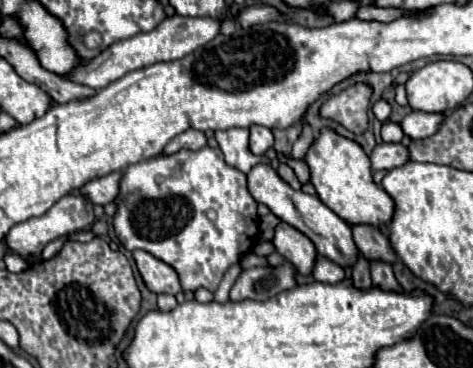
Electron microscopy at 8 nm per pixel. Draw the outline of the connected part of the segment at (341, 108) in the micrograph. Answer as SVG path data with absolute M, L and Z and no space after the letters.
M355 83L349 89L329 97L321 109L319 115L323 119L333 119L341 123L345 129L349 129L355 135L361 135L369 127L369 99L373 89L365 83Z

